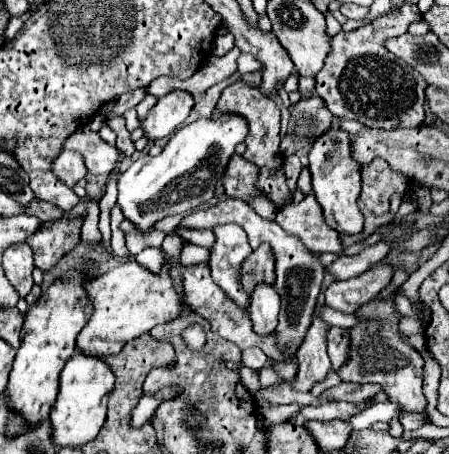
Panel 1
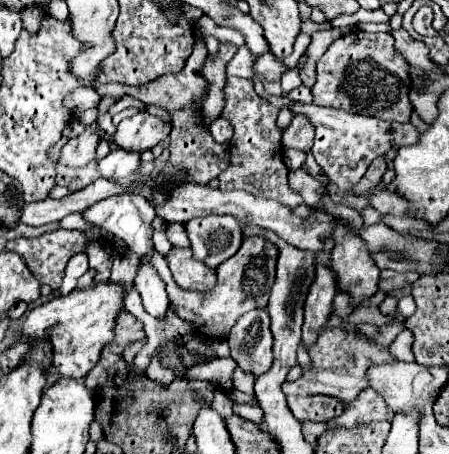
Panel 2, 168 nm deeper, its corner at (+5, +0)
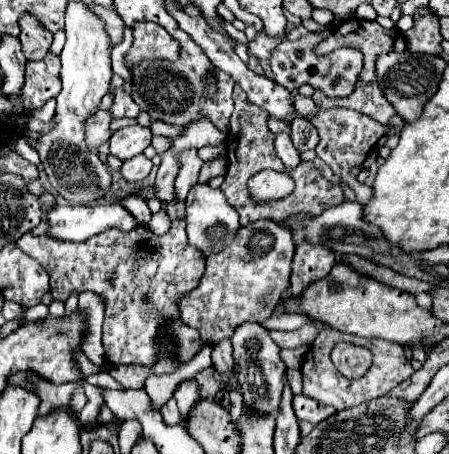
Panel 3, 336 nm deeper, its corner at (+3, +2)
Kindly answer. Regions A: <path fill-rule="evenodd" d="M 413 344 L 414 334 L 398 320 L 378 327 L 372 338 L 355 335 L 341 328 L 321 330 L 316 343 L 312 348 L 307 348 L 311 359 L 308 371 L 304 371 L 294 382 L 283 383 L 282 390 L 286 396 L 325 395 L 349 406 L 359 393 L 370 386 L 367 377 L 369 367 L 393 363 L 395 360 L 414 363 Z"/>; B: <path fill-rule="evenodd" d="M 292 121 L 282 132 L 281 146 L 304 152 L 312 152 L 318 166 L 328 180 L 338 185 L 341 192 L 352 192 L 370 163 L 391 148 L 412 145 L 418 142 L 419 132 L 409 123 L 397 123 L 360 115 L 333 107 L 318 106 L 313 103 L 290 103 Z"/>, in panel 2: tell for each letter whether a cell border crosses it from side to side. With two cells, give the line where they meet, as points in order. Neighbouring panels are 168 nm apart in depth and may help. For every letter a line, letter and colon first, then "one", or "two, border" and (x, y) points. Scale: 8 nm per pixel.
A: two, border (405, 327), (387, 346), (387, 350), (395, 359)
B: two, border (293, 116), (295, 114), (303, 114), (313, 127), (314, 137), (309, 148), (310, 150)

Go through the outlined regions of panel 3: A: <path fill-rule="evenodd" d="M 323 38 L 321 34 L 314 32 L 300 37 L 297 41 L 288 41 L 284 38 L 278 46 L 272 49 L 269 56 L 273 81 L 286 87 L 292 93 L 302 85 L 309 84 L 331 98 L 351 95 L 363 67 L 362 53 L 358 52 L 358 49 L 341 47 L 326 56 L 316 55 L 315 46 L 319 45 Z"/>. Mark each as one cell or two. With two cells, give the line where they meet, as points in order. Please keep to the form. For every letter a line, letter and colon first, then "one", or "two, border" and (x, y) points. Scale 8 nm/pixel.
A: one

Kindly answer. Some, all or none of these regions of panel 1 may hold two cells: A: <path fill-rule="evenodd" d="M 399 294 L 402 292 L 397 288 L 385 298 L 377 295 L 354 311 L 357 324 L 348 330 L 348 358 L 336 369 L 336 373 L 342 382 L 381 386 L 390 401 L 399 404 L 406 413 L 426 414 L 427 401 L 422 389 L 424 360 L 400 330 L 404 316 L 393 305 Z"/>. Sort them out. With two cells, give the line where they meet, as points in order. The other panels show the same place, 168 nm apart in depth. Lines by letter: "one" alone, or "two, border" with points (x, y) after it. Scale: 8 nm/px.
A: one

